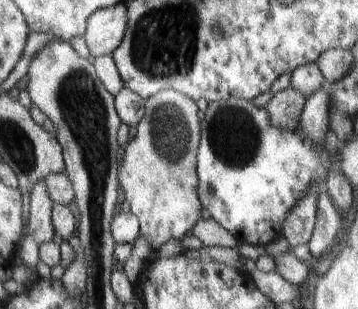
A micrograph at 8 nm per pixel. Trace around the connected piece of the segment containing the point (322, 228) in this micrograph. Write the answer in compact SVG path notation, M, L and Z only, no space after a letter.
M325 187L316 195L316 216L314 226L307 242L309 253L313 258L320 258L333 245L337 231L341 227L341 217L337 208L331 203Z

